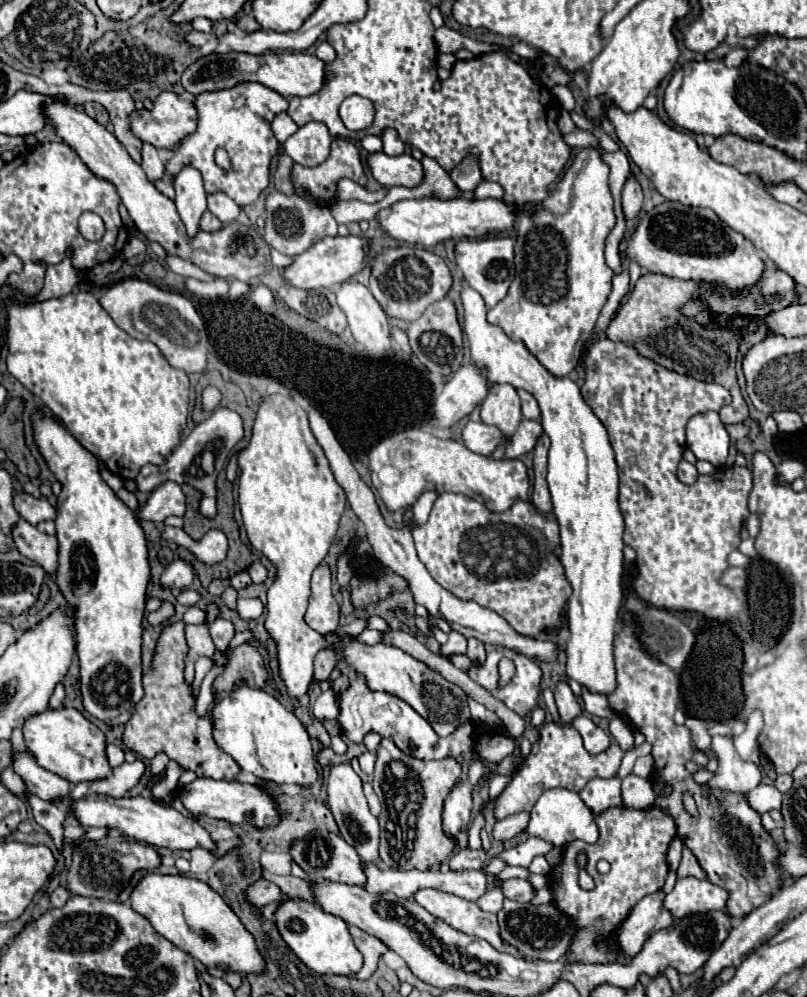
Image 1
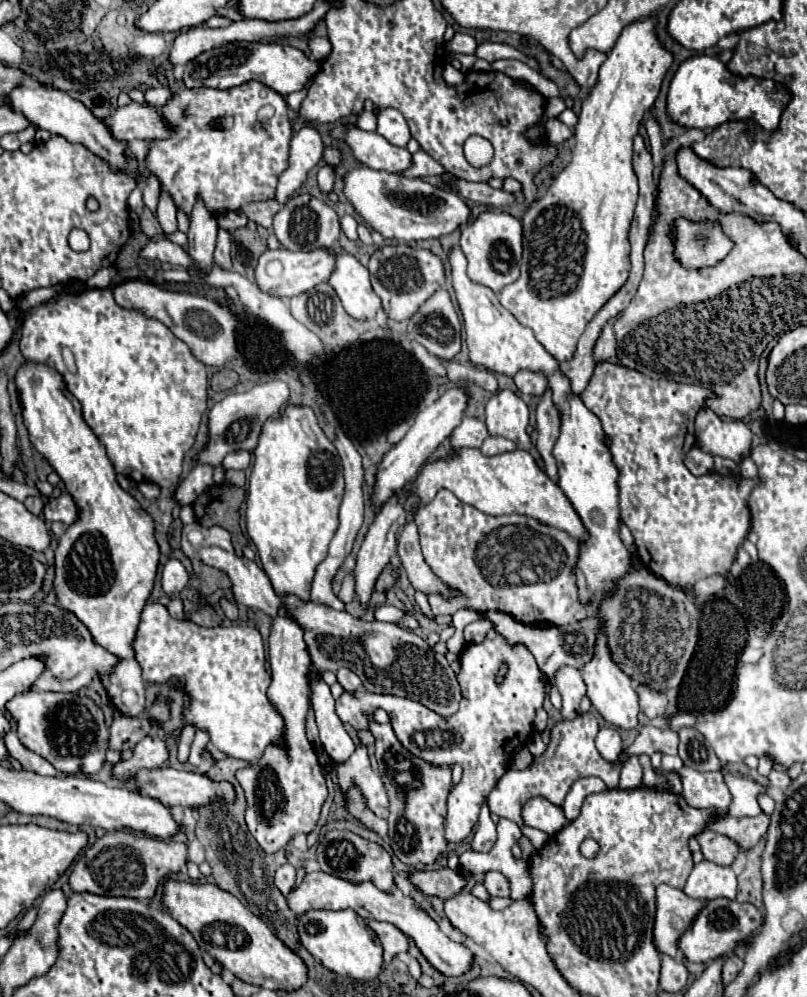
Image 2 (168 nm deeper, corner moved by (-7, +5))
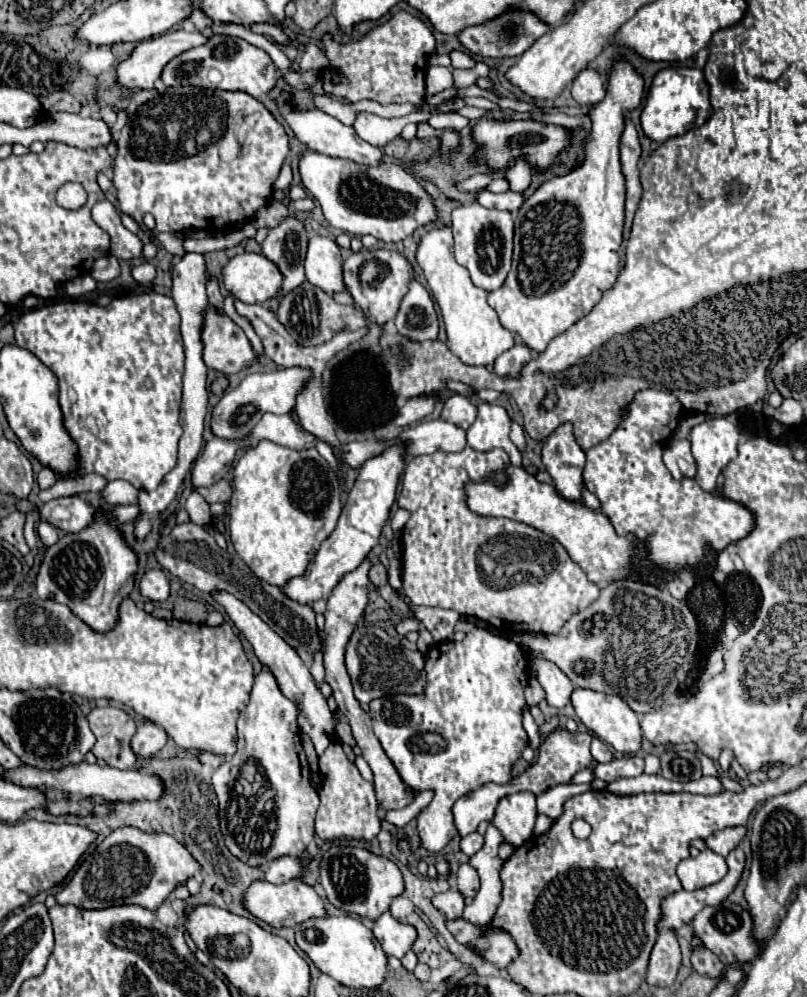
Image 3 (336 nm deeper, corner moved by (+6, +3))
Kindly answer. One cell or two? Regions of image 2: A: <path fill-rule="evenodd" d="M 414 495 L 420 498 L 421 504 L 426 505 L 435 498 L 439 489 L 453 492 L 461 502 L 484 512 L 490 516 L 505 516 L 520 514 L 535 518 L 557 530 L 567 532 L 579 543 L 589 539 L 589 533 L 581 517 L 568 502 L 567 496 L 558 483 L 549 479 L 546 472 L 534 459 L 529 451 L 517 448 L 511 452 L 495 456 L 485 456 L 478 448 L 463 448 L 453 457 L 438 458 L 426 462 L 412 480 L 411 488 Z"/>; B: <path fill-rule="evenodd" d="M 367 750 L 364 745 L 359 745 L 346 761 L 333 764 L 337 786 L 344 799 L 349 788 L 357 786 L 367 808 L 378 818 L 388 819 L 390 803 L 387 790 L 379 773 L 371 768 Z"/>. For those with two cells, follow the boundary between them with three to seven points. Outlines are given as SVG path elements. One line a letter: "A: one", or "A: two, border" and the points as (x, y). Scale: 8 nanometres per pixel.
A: one
B: one

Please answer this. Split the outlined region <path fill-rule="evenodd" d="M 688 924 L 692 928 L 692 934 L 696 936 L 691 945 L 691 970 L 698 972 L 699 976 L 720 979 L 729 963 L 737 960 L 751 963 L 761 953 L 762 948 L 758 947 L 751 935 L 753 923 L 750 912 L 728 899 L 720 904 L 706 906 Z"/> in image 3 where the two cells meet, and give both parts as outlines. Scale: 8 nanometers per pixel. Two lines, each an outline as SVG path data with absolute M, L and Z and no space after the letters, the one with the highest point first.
M728 899L720 904L706 906L688 924L692 928L692 934L699 941L698 948L712 952L725 966L737 960L751 963L761 953L762 948L758 947L751 935L753 923L750 912L745 907L729 902Z
M692 940L692 966L691 970L698 972L699 976L720 979L725 970L725 964L721 962L718 956L704 949L699 949L699 941Z

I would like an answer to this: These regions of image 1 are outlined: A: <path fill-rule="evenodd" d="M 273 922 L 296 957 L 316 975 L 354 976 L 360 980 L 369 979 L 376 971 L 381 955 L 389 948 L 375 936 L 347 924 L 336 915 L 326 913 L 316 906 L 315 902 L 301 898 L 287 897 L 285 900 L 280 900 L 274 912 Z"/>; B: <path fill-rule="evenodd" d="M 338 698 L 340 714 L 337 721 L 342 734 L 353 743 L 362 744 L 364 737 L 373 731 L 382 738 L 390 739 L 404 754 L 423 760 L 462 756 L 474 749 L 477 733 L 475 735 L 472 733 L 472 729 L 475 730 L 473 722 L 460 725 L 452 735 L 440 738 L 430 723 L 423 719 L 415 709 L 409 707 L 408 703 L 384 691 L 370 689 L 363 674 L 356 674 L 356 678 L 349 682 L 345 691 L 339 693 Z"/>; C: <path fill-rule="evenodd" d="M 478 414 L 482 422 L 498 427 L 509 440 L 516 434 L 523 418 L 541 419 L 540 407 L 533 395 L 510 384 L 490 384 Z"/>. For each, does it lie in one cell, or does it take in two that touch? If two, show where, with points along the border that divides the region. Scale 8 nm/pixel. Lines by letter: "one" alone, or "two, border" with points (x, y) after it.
A: two, border (349, 925), (347, 927), (349, 935), (362, 958), (361, 967), (353, 975)
B: one
C: two, border (517, 390), (520, 404), (523, 417)

